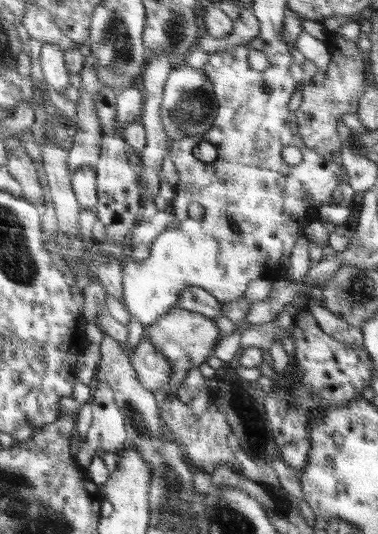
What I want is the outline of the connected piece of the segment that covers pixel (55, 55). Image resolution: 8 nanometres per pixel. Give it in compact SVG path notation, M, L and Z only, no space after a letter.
M46 44L40 54L38 67L43 68L44 80L52 90L63 91L72 86L65 69L64 55L54 45Z

